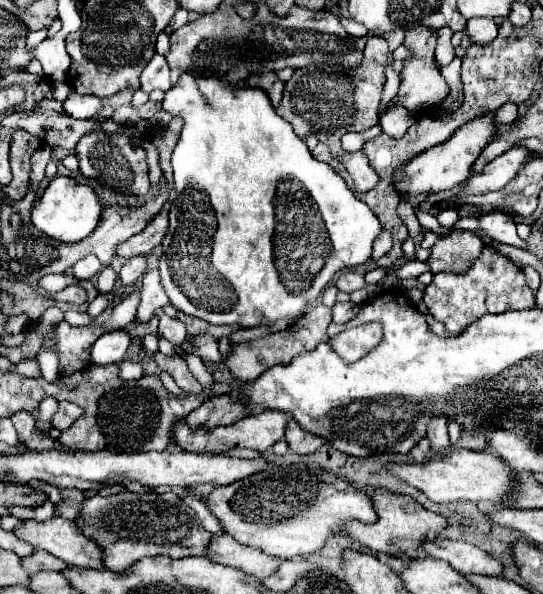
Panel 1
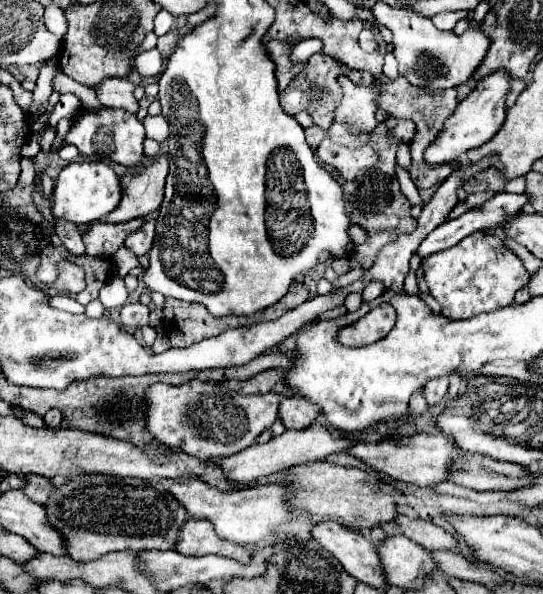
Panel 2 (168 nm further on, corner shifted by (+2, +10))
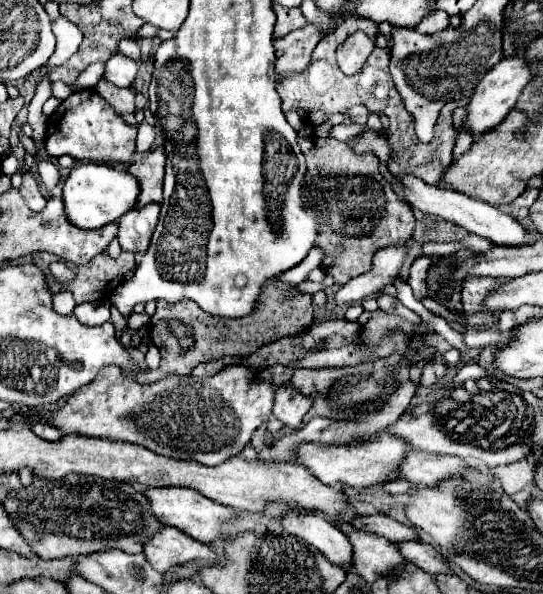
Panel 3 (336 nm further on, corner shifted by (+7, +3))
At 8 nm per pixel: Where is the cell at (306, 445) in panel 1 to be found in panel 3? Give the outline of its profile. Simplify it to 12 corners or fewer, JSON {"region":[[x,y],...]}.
{"region":[[291,386],[277,388],[273,416],[303,426],[313,400]]}

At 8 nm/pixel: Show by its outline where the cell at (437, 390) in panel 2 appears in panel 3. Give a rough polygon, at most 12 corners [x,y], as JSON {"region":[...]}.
{"region":[[427,362],[421,386],[429,388],[445,376],[445,364]]}

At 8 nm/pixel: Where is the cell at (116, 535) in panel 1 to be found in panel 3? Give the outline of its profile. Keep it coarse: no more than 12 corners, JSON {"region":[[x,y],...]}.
{"region":[[35,478],[3,506],[43,560],[137,554],[165,524],[131,484]]}

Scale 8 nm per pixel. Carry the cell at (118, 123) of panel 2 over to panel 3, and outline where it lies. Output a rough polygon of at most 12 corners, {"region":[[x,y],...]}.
{"region":[[95,90],[47,122],[49,156],[129,162],[137,128]]}

